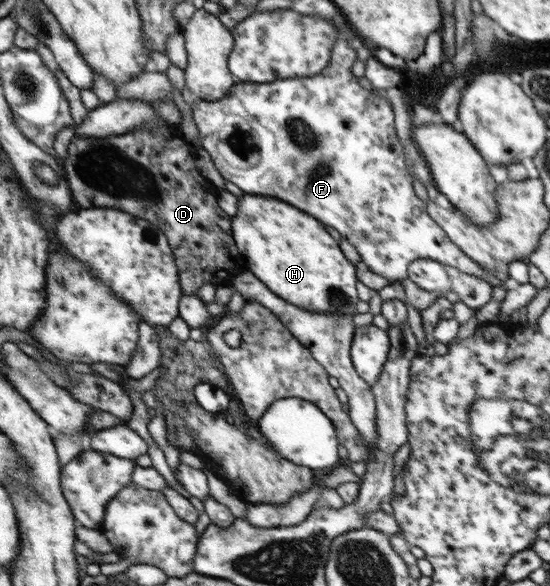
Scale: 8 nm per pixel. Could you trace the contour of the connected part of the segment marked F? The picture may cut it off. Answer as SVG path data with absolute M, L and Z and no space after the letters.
M340 30L336 37L336 43L331 48L331 58L327 68L317 76L307 78L293 78L277 80L273 83L255 84L250 82L237 82L230 89L230 92L218 101L204 101L199 97L195 97L195 103L191 106L191 113L193 120L200 132L201 145L206 149L219 174L231 183L235 184L239 189L243 190L245 194L265 195L265 197L281 199L289 205L295 205L297 209L313 215L315 219L319 219L321 223L337 229L339 233L358 251L362 262L377 275L381 275L385 279L392 282L400 282L408 277L408 267L412 261L417 259L429 258L443 265L450 265L451 267L459 269L463 273L482 278L489 275L489 272L481 267L476 261L467 257L465 253L460 250L446 235L445 231L441 229L440 225L435 223L435 220L428 214L426 210L426 203L417 197L413 188L413 177L409 174L407 165L405 164L405 155L402 143L398 139L396 127L394 126L394 113L392 107L389 107L383 95L379 95L373 90L363 89L359 85L359 78L352 73L352 67L357 61L355 47L359 45L359 39L347 40L346 31Z

